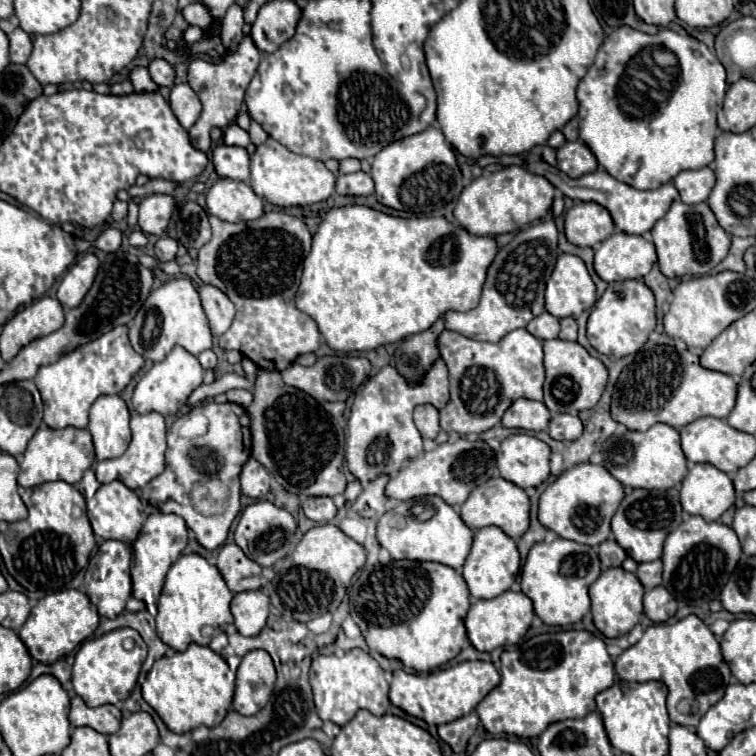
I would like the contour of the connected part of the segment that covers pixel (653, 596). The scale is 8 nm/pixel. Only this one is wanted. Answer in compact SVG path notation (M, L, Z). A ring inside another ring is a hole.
M657 586L645 592L643 608L645 608L645 616L651 622L659 624L659 622L667 622L675 614L677 602L675 598L671 598L671 594L667 594L667 590L663 590L663 586Z

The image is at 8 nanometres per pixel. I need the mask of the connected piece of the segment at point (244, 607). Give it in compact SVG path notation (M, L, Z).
M261 590L239 592L231 600L235 628L243 636L255 636L265 626L269 614L269 598Z

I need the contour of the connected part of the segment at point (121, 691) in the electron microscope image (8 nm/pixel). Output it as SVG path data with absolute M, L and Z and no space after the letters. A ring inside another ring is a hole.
M119 628L107 632L99 638L87 640L75 654L73 664L73 688L85 700L87 706L103 706L103 704L119 704L129 698L137 685L141 664L147 656L147 644L133 628Z

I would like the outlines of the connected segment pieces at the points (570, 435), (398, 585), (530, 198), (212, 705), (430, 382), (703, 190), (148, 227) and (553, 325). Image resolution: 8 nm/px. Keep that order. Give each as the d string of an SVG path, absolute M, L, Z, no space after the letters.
M555 414L549 422L549 428L547 428L549 436L559 440L559 442L571 442L575 438L581 436L583 432L583 424L577 416L573 414Z
M399 560L365 566L349 586L349 612L367 646L385 658L401 660L415 672L431 672L453 660L463 642L469 590L461 574L437 562Z
M509 166L489 176L475 178L469 186L465 186L453 214L455 214L455 220L469 234L497 236L497 234L521 230L523 226L535 220L541 220L551 210L553 194L555 194L555 188L547 178L533 174L523 166Z
M191 644L185 652L159 658L143 682L143 700L159 714L175 734L191 732L199 726L215 728L225 718L235 690L235 672L209 646Z
M441 358L417 380L409 382L395 366L381 368L371 376L363 390L355 396L349 412L347 432L347 466L355 478L377 478L379 474L395 472L405 460L411 460L423 452L423 438L413 424L413 408L419 404L431 404L437 410L449 402L449 372Z
M707 166L701 170L683 170L675 176L673 184L685 204L699 204L709 198L715 186L715 174Z
M153 194L139 204L139 228L149 236L163 236L177 202L167 194Z
M549 312L539 314L537 318L533 318L527 328L529 334L533 334L539 340L549 340L549 338L557 338L559 336L559 318L555 318Z

